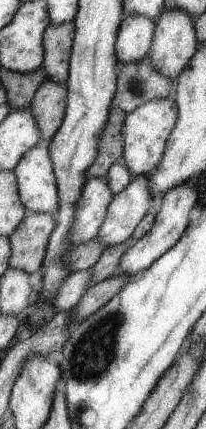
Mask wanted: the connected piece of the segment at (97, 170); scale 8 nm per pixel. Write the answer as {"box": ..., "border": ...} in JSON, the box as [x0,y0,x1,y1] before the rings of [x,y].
{"box":[88,107,128,178],"border":[[[112,107],[110,118],[108,118],[108,126],[104,128],[102,136],[100,136],[100,152],[96,162],[92,164],[92,168],[88,170],[89,178],[109,178],[111,166],[124,158],[124,122],[126,122],[128,114],[122,108]]]}

